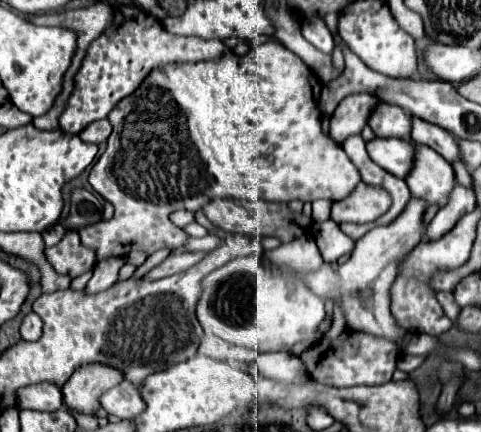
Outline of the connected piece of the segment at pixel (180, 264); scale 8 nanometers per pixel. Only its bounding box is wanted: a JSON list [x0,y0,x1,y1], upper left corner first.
[146,252,206,280]

